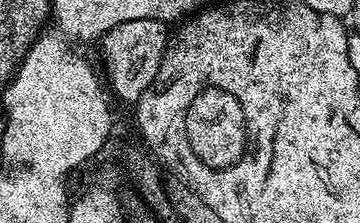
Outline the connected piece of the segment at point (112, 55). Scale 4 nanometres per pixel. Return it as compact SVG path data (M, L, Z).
M160 19L123 21L123 25L115 25L115 29L101 36L99 46L105 50L106 76L104 75L104 78L107 80L108 90L114 96L117 94L123 102L140 104L141 98L148 92L159 69L166 62L167 34L165 35L165 27L166 24Z

